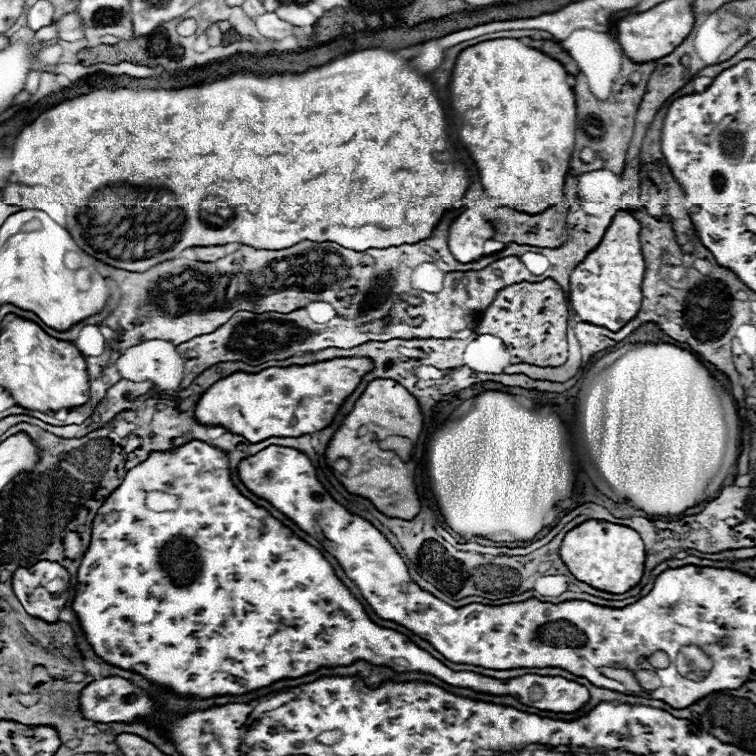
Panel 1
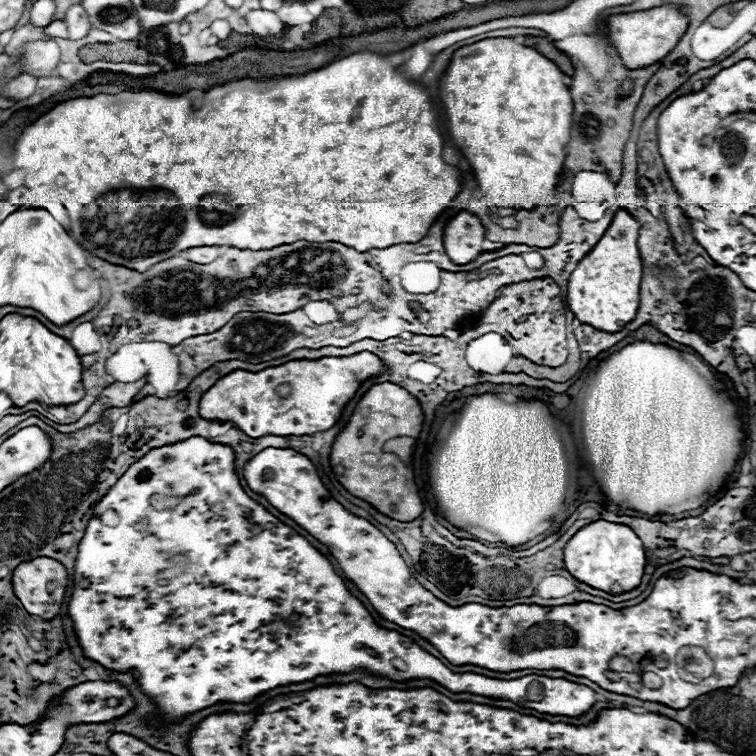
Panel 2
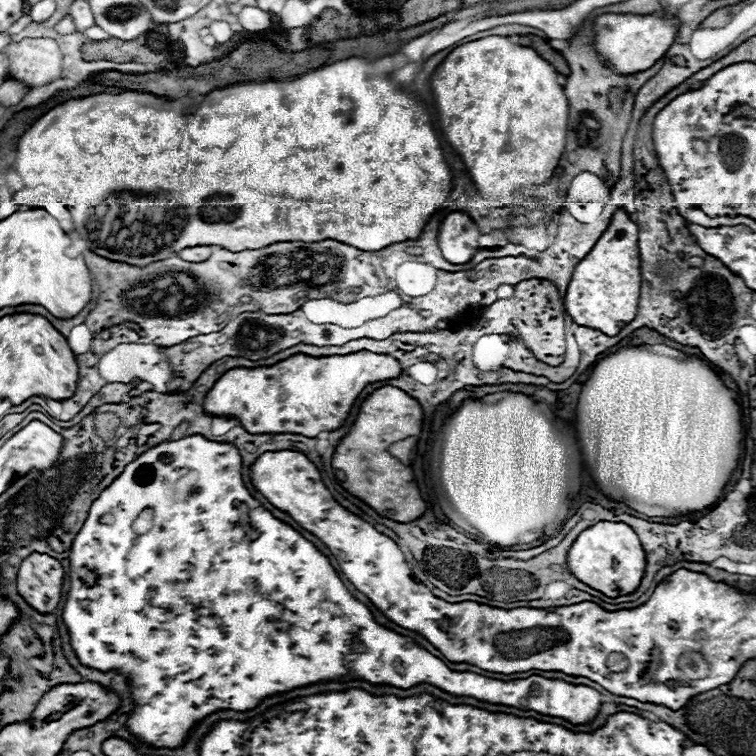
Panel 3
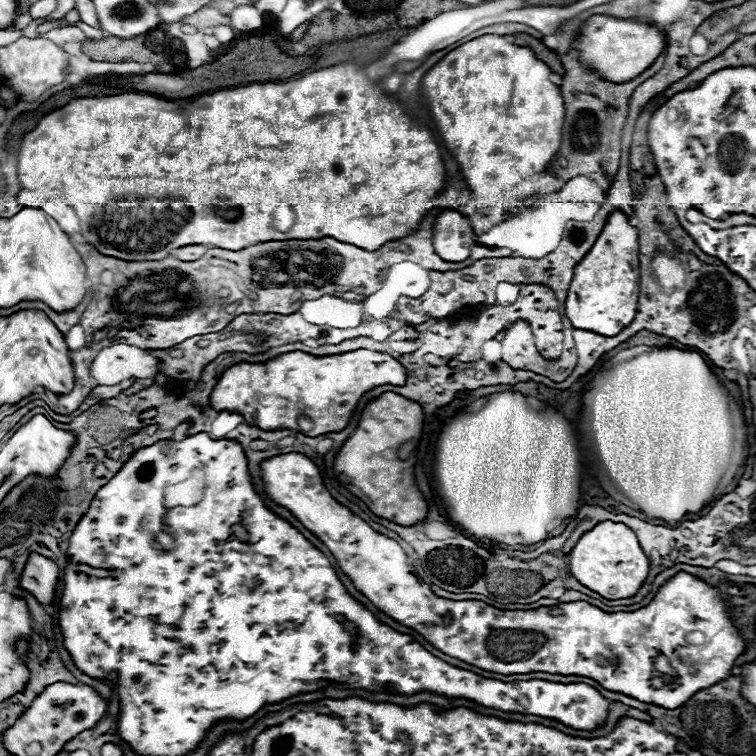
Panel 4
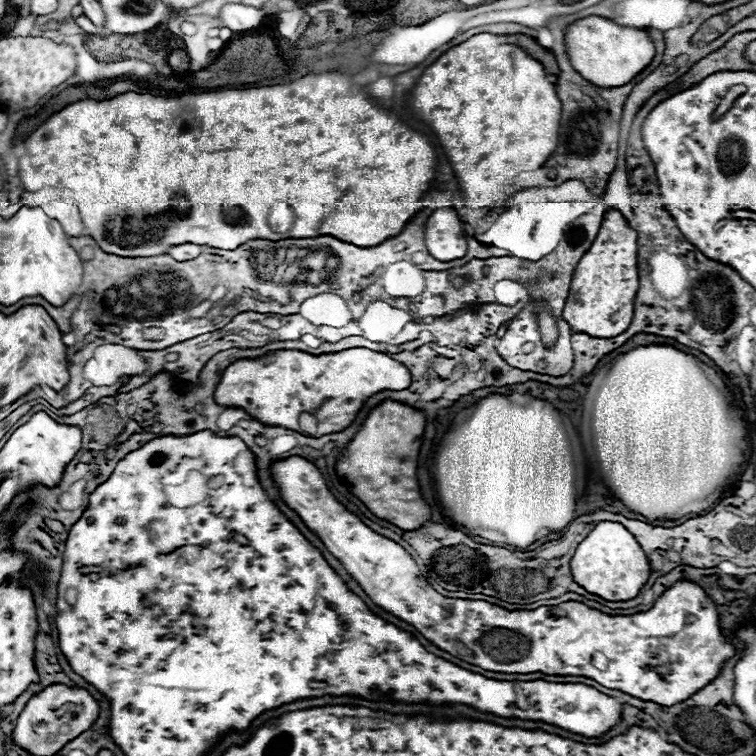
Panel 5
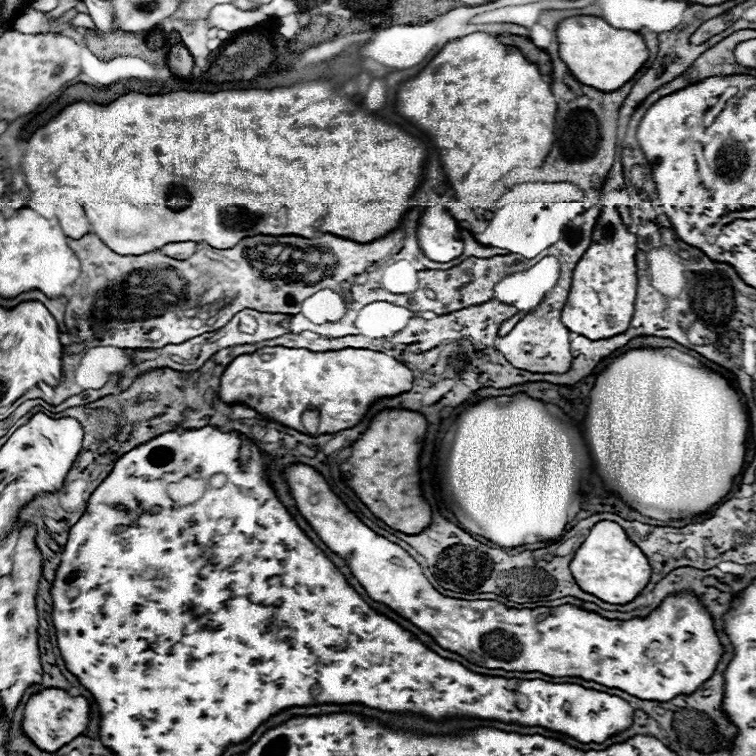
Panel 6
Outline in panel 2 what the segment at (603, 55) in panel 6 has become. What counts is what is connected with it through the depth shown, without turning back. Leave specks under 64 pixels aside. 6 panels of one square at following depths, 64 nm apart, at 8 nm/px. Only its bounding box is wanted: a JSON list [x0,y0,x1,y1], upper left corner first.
[606,4,688,68]

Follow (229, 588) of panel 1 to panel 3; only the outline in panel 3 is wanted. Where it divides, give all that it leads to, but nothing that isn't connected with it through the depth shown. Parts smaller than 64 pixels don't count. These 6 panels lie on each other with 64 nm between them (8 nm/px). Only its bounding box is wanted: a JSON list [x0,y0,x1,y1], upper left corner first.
[62,434,602,748]

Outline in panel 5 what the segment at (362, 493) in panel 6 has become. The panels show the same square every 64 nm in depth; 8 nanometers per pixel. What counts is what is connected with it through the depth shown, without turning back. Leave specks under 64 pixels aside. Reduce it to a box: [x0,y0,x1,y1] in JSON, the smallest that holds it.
[336,400,430,530]

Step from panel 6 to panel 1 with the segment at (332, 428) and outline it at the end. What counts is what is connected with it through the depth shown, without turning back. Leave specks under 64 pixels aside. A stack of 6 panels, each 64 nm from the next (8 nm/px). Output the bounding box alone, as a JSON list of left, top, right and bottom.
[194,358,372,444]

